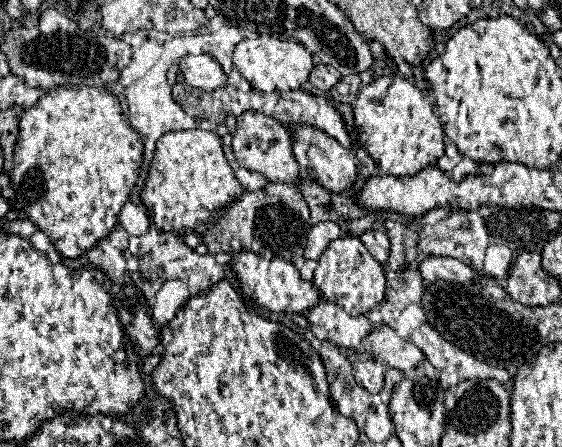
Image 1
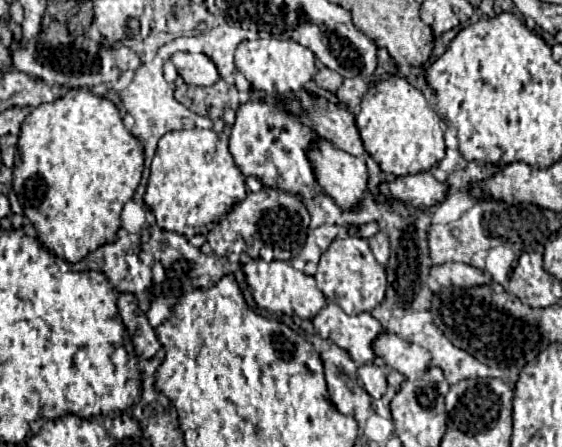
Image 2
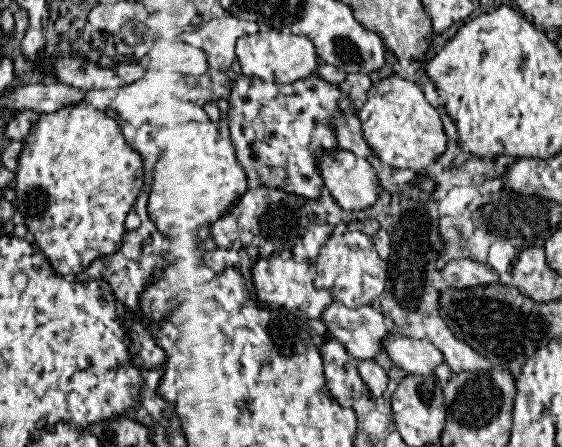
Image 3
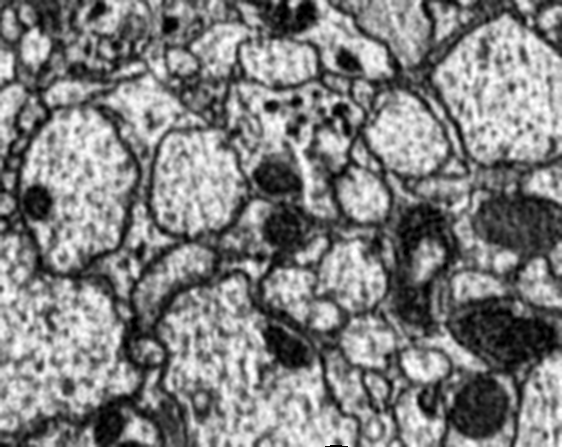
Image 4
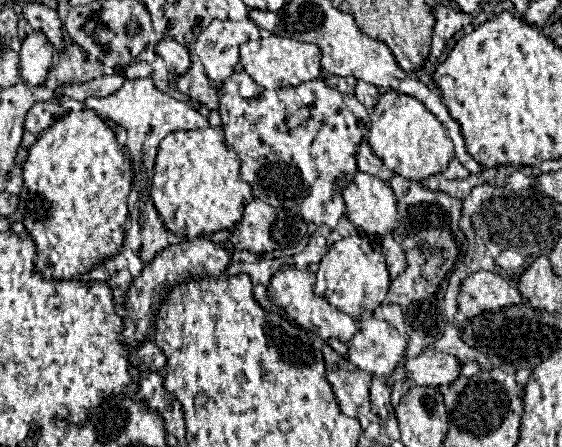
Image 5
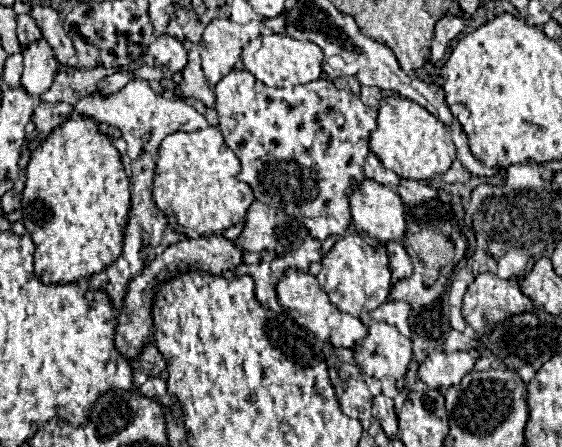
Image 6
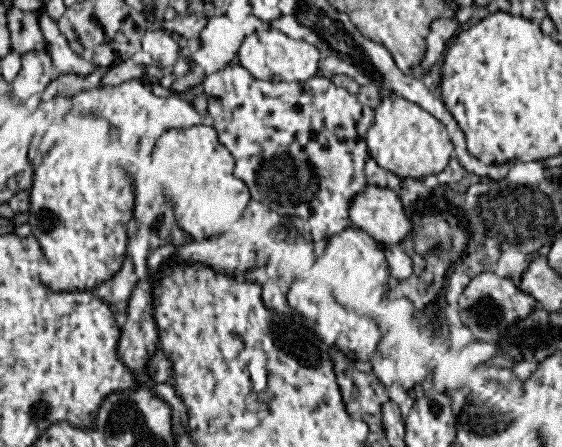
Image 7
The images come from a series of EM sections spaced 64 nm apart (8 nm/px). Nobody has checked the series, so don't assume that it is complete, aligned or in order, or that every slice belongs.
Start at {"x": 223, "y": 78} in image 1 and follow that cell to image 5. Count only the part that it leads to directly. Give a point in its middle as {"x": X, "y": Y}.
{"x": 177, "y": 57}

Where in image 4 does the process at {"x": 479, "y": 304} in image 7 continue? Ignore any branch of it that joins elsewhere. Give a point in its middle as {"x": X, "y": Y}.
{"x": 468, "y": 287}

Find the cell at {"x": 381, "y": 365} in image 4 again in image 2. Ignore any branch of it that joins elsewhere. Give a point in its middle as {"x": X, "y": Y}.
{"x": 356, "y": 334}

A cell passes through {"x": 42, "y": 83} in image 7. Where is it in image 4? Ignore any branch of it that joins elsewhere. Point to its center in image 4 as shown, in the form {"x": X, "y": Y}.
{"x": 35, "y": 45}

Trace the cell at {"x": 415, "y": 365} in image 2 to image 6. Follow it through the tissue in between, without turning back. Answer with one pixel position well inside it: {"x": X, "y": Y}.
{"x": 442, "y": 370}

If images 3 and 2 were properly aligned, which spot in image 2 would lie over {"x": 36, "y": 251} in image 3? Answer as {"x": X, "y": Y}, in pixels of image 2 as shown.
{"x": 35, "y": 244}

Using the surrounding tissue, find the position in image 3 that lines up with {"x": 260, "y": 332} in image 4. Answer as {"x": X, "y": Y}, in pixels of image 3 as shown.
{"x": 259, "y": 325}

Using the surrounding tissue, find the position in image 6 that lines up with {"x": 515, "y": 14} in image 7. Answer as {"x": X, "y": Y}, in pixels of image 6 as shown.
{"x": 520, "y": 17}

